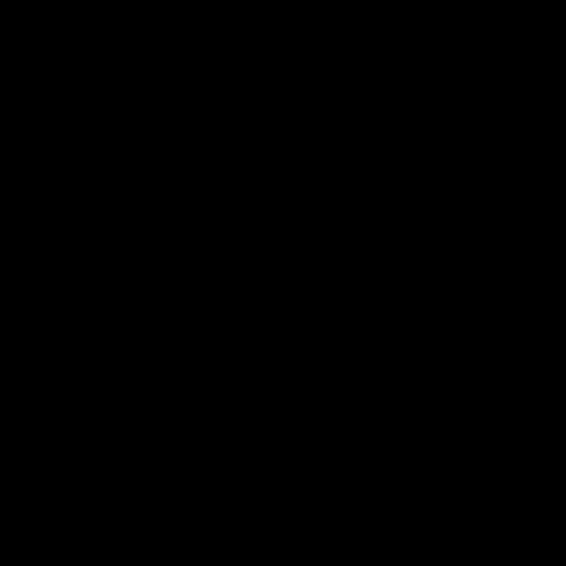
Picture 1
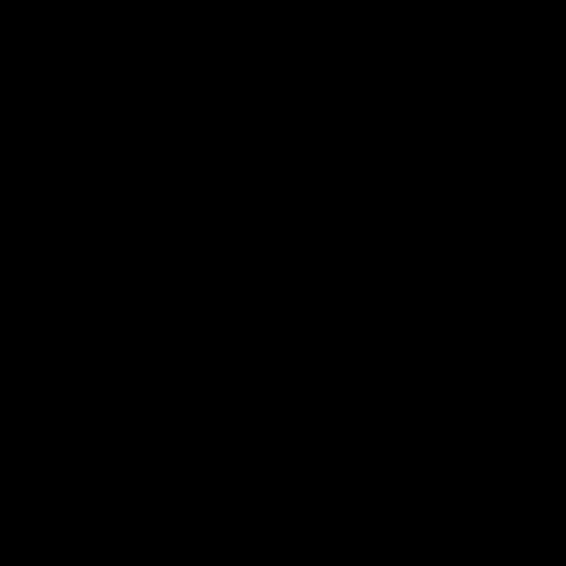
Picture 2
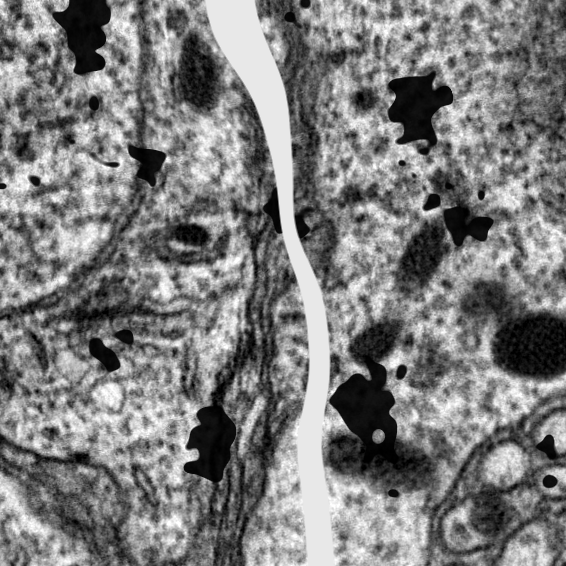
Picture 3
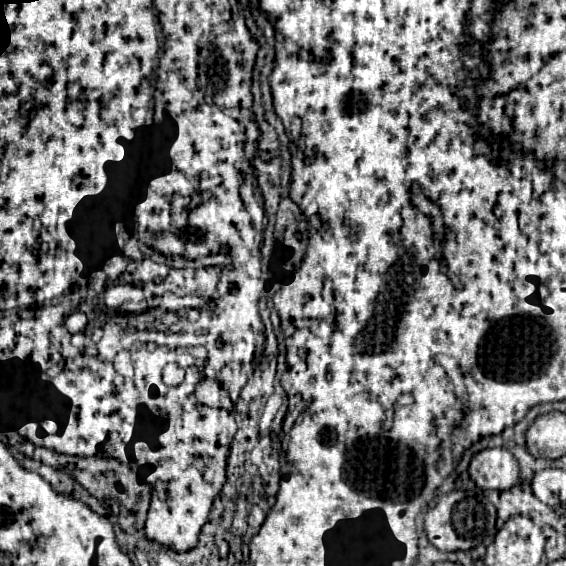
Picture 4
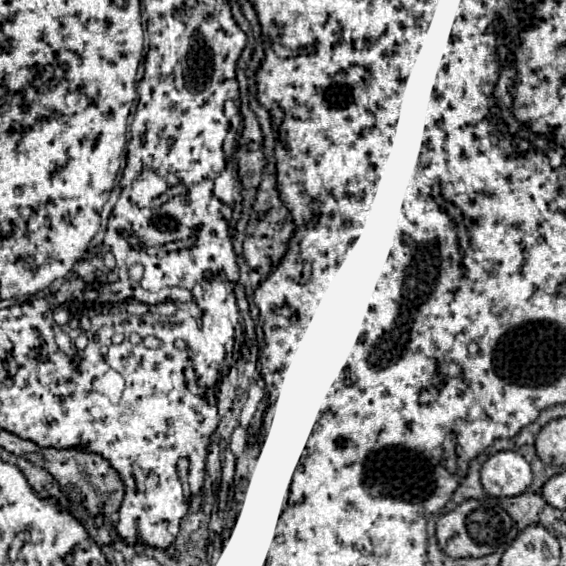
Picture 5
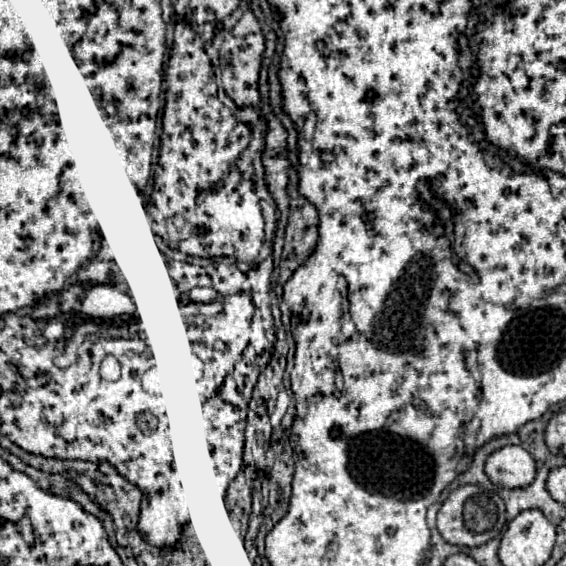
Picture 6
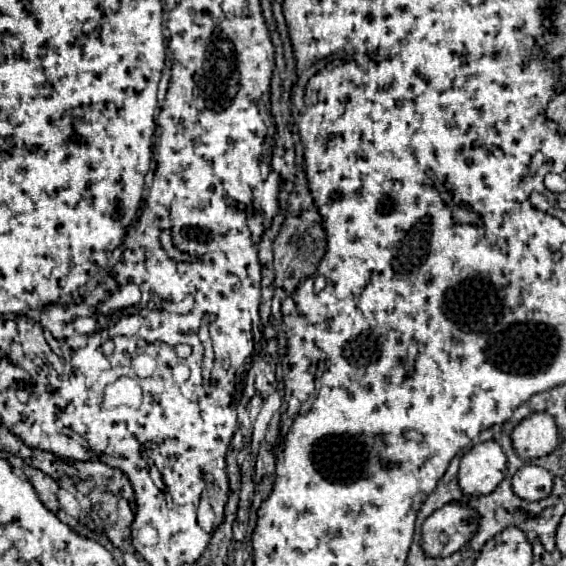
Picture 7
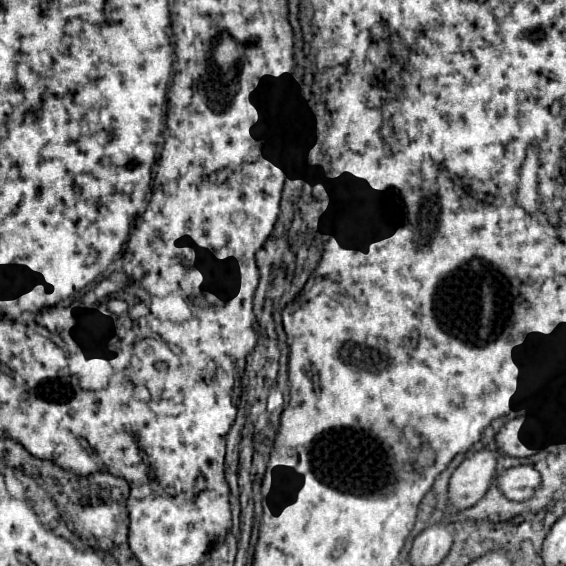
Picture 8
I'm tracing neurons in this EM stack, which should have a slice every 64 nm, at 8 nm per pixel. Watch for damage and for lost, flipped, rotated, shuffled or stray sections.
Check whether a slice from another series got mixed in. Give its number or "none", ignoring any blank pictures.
none

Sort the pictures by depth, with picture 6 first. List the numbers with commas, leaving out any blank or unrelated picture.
6, 4, 5, 3, 7, 8

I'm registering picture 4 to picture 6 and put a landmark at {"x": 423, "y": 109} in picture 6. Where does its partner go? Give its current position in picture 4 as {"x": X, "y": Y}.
{"x": 407, "y": 115}

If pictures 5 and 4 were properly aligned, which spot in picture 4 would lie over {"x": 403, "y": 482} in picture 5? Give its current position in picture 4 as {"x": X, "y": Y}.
{"x": 392, "y": 477}

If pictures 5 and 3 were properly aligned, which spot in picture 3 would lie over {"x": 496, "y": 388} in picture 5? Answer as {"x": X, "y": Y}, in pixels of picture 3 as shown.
{"x": 498, "y": 380}

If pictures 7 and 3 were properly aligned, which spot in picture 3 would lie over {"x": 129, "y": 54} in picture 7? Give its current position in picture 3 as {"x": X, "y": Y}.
{"x": 113, "y": 56}

